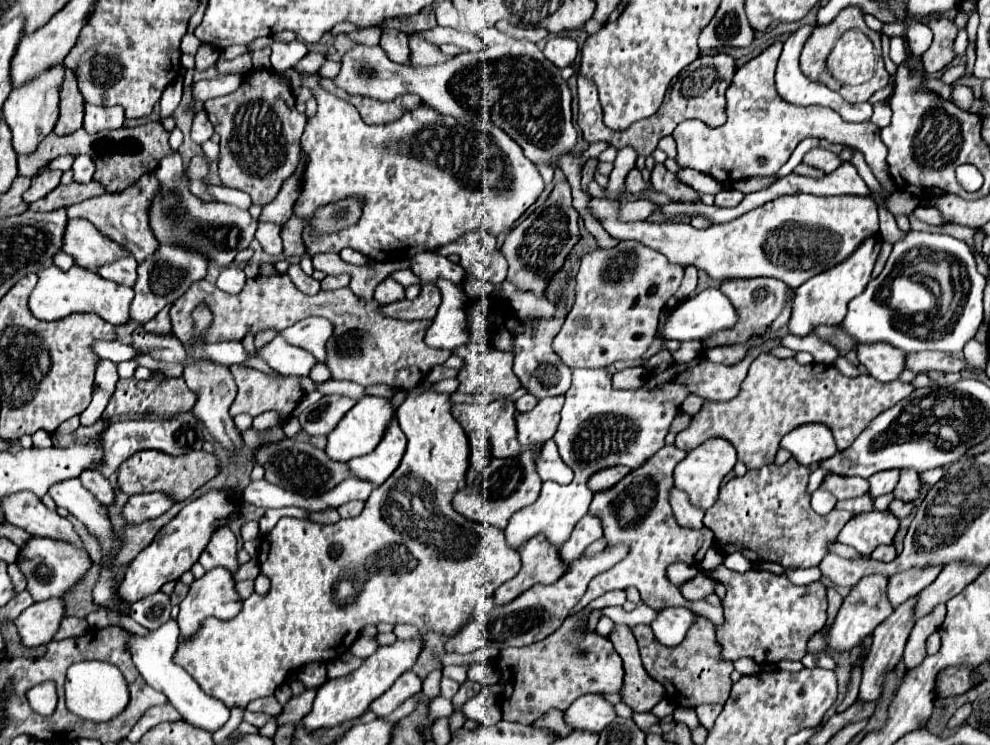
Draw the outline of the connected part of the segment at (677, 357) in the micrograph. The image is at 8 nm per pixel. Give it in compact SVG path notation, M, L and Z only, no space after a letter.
M698 340L685 341L682 346L680 346L680 350L678 352L674 352L672 356L674 356L674 362L676 364L688 364L688 362L692 362L694 358L698 358L700 354L702 354L702 342L698 342Z

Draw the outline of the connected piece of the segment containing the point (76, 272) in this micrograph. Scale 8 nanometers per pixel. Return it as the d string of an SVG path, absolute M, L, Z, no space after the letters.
M58 266L44 268L38 272L38 284L30 294L30 310L40 320L58 320L72 312L94 312L108 320L110 324L124 324L128 316L128 306L134 298L134 290L128 286L118 286L108 278L102 278L98 272L72 266L70 270L58 270Z

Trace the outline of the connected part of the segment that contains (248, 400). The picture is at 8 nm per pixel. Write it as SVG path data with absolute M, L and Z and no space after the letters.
M238 364L238 366L230 366L230 372L238 384L238 396L230 408L230 414L236 416L240 412L246 412L250 416L258 416L266 410L276 410L284 416L292 414L292 410L296 408L296 404L302 400L304 392L298 384L298 378L294 376L284 376L284 378L270 378L266 374L262 374L260 370L254 370L254 368L248 368L244 364Z

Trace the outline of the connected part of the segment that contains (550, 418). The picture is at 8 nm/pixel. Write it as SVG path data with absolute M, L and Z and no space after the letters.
M564 396L544 398L536 404L534 410L516 414L518 442L522 448L528 448L538 442L546 442L554 436L560 422L562 404L564 404Z

